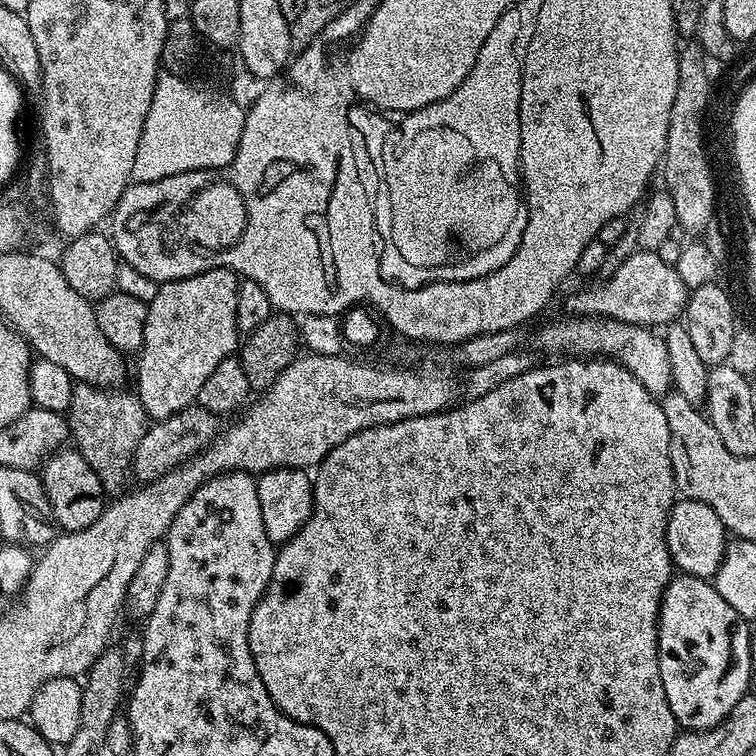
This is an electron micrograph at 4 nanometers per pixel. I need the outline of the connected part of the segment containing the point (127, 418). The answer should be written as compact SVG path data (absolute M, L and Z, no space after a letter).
M77 383L73 387L72 401L66 413L68 430L76 451L82 454L82 458L86 458L86 462L90 462L90 470L98 474L108 494L125 491L124 483L130 480L132 459L138 450L138 442L142 442L150 426L150 418L140 397L135 391L124 391Z

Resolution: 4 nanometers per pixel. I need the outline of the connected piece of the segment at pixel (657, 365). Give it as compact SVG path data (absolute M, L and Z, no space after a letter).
M572 316L568 320L552 320L544 324L532 336L531 347L537 353L549 352L552 358L560 358L563 352L572 358L607 358L626 369L651 396L667 397L672 388L670 354L666 354L664 337L659 331L643 328L641 324L627 324L605 316Z

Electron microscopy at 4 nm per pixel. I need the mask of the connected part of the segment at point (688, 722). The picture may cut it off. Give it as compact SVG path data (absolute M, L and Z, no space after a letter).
M683 574L673 575L672 581L666 586L666 590L660 599L658 666L662 674L662 686L666 686L666 702L670 702L670 710L681 729L705 732L708 728L718 726L718 722L722 722L722 718L726 718L726 714L730 714L730 710L734 710L734 706L738 706L738 702L744 696L749 695L750 688L748 688L748 683L752 680L754 661L750 658L750 629L748 628L750 628L749 621L743 620L738 614L738 610L734 610L734 606L727 604L726 598L722 598L722 594L718 594L718 590L712 580L703 580L697 576L685 576Z

